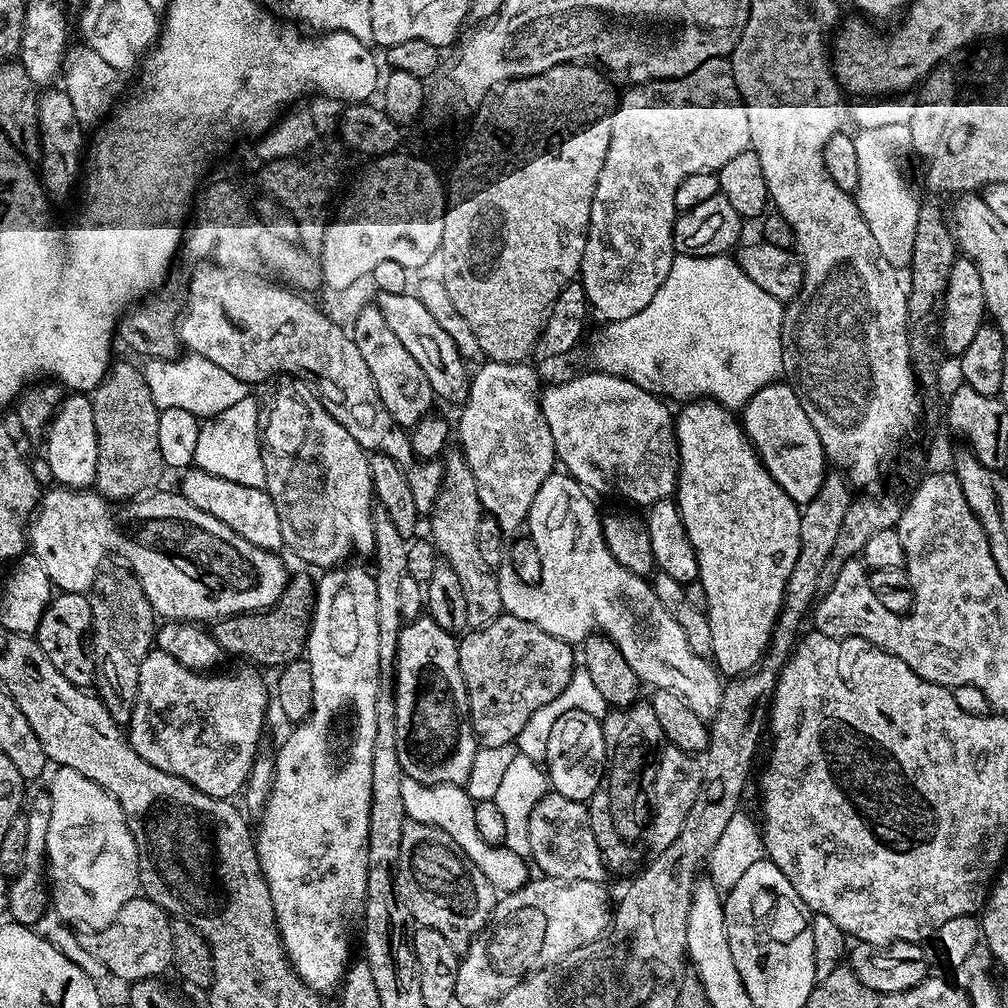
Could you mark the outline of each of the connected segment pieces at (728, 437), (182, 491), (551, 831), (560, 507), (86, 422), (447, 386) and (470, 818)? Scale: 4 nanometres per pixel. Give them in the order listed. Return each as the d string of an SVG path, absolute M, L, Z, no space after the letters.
M697 398L685 403L681 408L684 409L678 412L674 420L676 426L676 449L680 451L680 474L676 477L674 499L680 508L682 522L686 526L686 534L694 546L694 554L698 558L699 581L703 589L706 590L707 616L713 635L711 659L714 661L715 667L725 677L735 678L751 672L764 657L764 651L768 649L768 643L772 637L772 631L784 601L784 591L786 590L786 582L790 578L790 570L794 570L794 562L798 562L798 526L800 525L801 505L794 503L790 498L790 494L786 494L786 490L782 490L782 486L778 486L778 482L774 482L774 478L768 473L756 449L753 448L752 443L748 440L741 421L737 417L735 420L732 417L735 415L729 409L717 404L715 400L707 398Z
M195 466L189 467L181 476L184 477L178 487L179 495L198 506L198 510L218 518L218 522L230 526L234 534L246 538L246 542L254 542L254 546L262 550L279 553L285 547L274 501L264 488L242 486L238 482L230 482L230 478L218 478Z
M555 790L545 792L530 812L529 840L531 863L535 867L537 864L545 877L567 881L605 879L604 855L594 838L585 801L571 800Z
M553 471L534 497L529 508L526 528L532 537L534 546L538 546L538 554L542 554L542 574L537 584L527 584L514 574L511 566L504 566L496 572L498 594L502 594L502 606L507 615L522 618L542 630L546 634L554 634L554 638L562 638L568 644L576 646L587 636L603 634L609 636L622 650L622 658L630 662L630 670L638 674L645 685L652 684L653 689L672 688L674 694L681 696L705 722L711 721L718 706L722 702L724 684L722 676L714 667L711 659L699 656L686 642L682 627L671 617L661 602L658 594L654 594L651 583L645 577L634 574L610 554L610 546L606 546L606 538L600 525L601 513L596 513L596 504L583 484L563 471Z
M68 394L48 427L43 441L44 456L48 459L48 472L62 488L91 489L96 483L98 470L98 430L94 430L94 410L91 399L84 394Z
M411 291L402 294L376 292L374 303L382 310L382 318L386 318L390 330L394 330L394 338L398 338L398 342L402 342L402 346L406 346L406 350L410 350L410 355L418 361L418 366L422 366L422 374L426 374L426 382L430 382L433 397L440 399L441 396L448 404L463 405L470 381L469 365L458 346L454 346L450 334L438 326L438 321L428 313L426 306L422 306Z
M405 776L402 782L402 806L404 815L414 822L426 822L438 826L438 830L446 830L454 842L486 874L486 878L496 888L497 893L518 890L530 879L530 864L525 857L519 856L512 850L499 844L486 842L482 834L478 834L478 822L474 822L476 801L472 799L464 786L459 784L423 784L414 778Z

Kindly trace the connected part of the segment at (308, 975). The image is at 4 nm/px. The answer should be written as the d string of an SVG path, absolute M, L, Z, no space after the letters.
M353 562L327 569L321 580L315 581L316 606L312 610L312 626L308 629L308 647L306 659L310 666L310 678L314 678L314 698L310 714L291 729L292 733L284 740L280 753L274 756L276 773L272 779L272 789L268 801L264 803L260 816L260 829L254 832L256 853L262 874L266 878L266 886L270 890L270 898L276 915L276 925L288 952L288 960L292 969L299 974L302 982L306 982L321 994L335 993L344 982L348 973L352 953L352 919L359 917L364 911L366 886L368 885L368 835L370 834L370 757L374 755L374 702L380 685L380 659L378 658L378 593L375 590L375 578L366 567L359 568Z

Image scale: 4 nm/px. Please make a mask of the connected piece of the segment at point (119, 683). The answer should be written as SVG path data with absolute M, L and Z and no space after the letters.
M119 567L97 572L87 598L92 616L90 647L95 662L96 694L116 724L126 726L136 704L138 674L146 654L153 649L157 625L142 586L127 567Z

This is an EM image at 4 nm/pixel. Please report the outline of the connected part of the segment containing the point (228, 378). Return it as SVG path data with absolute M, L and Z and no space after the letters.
M181 354L174 360L145 359L142 371L150 386L150 394L157 408L181 408L190 410L197 418L207 418L222 414L222 410L230 410L242 402L250 394L249 385L243 384L234 374L222 370L222 366L214 366L207 358Z

